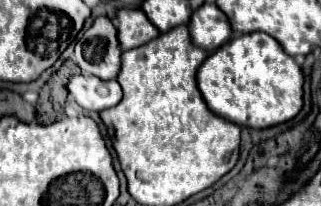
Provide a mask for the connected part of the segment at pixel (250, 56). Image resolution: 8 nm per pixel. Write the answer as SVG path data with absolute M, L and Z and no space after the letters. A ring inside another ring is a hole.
M266 33L238 35L210 53L196 73L208 109L240 127L266 129L284 123L302 109L302 69Z

